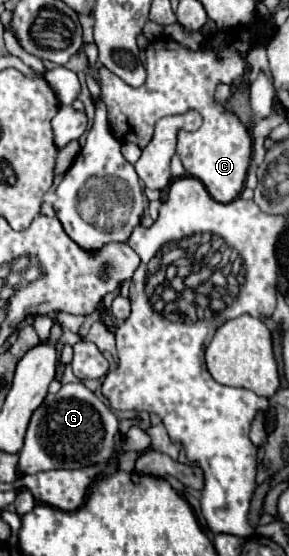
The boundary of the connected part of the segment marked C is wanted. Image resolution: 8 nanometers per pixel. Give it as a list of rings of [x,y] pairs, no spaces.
[[[246,28],[233,30],[240,30],[240,37],[237,38],[235,32],[223,32],[221,46],[213,46],[215,40],[209,38],[198,51],[189,50],[171,38],[153,40],[147,46],[147,80],[139,88],[131,88],[105,66],[99,68],[97,80],[101,88],[101,100],[109,112],[109,128],[113,136],[119,142],[125,142],[127,138],[135,140],[141,150],[151,142],[155,122],[159,118],[197,110],[203,116],[203,124],[195,132],[177,132],[177,154],[187,174],[201,180],[211,198],[223,204],[241,194],[253,144],[247,126],[225,108],[225,102],[215,102],[217,84],[231,86],[233,80],[245,72],[247,52],[255,42],[255,36]]]

